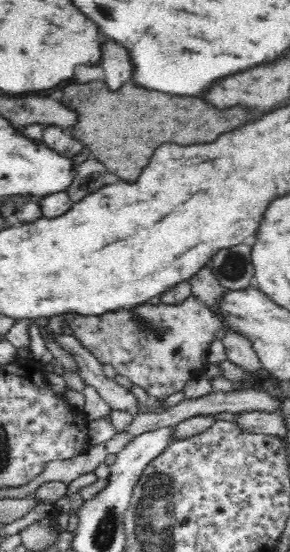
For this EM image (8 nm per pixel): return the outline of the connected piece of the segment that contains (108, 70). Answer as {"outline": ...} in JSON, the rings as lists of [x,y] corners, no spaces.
{"outline":[[[104,40],[100,44],[100,62],[98,66],[104,72],[104,82],[108,90],[120,90],[126,82],[134,78],[134,57],[126,46],[120,46],[116,40]]]}

